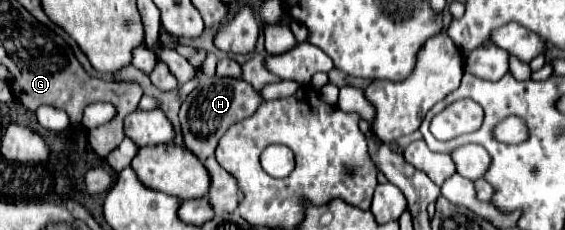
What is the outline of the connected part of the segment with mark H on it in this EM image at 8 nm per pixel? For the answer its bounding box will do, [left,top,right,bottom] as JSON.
[179,78,261,162]

